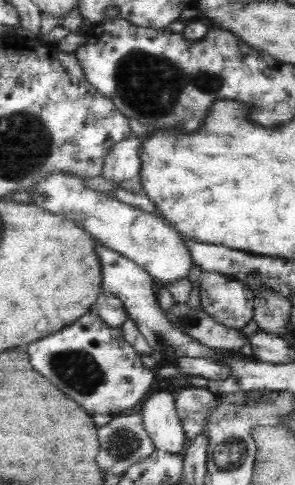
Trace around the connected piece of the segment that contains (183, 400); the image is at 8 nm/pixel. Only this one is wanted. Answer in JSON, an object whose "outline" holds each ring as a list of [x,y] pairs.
{"outline":[[[194,385],[175,390],[174,396],[177,414],[184,430],[184,446],[189,446],[190,442],[202,431],[202,423],[206,415],[212,411],[212,407],[216,407],[214,404],[216,398],[214,398],[212,388],[206,389]]]}

